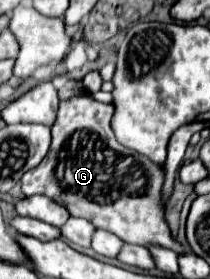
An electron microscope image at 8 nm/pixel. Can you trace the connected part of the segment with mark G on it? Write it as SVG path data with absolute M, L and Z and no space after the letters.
M73 97L73 99L61 101L55 127L51 127L51 137L53 137L51 149L39 167L35 167L35 169L27 171L27 175L23 175L23 179L21 179L23 193L27 197L47 195L53 201L57 201L59 205L63 205L71 217L89 219L95 227L103 227L103 229L119 235L119 239L123 239L123 241L139 243L139 245L159 243L161 247L171 247L177 253L183 253L185 249L169 233L169 227L163 217L165 213L159 203L161 201L161 185L163 185L163 169L155 167L155 163L151 163L151 159L139 155L137 151L131 151L131 149L123 147L121 143L117 143L111 123L109 123L111 115L113 115L111 105L93 101L91 97Z

